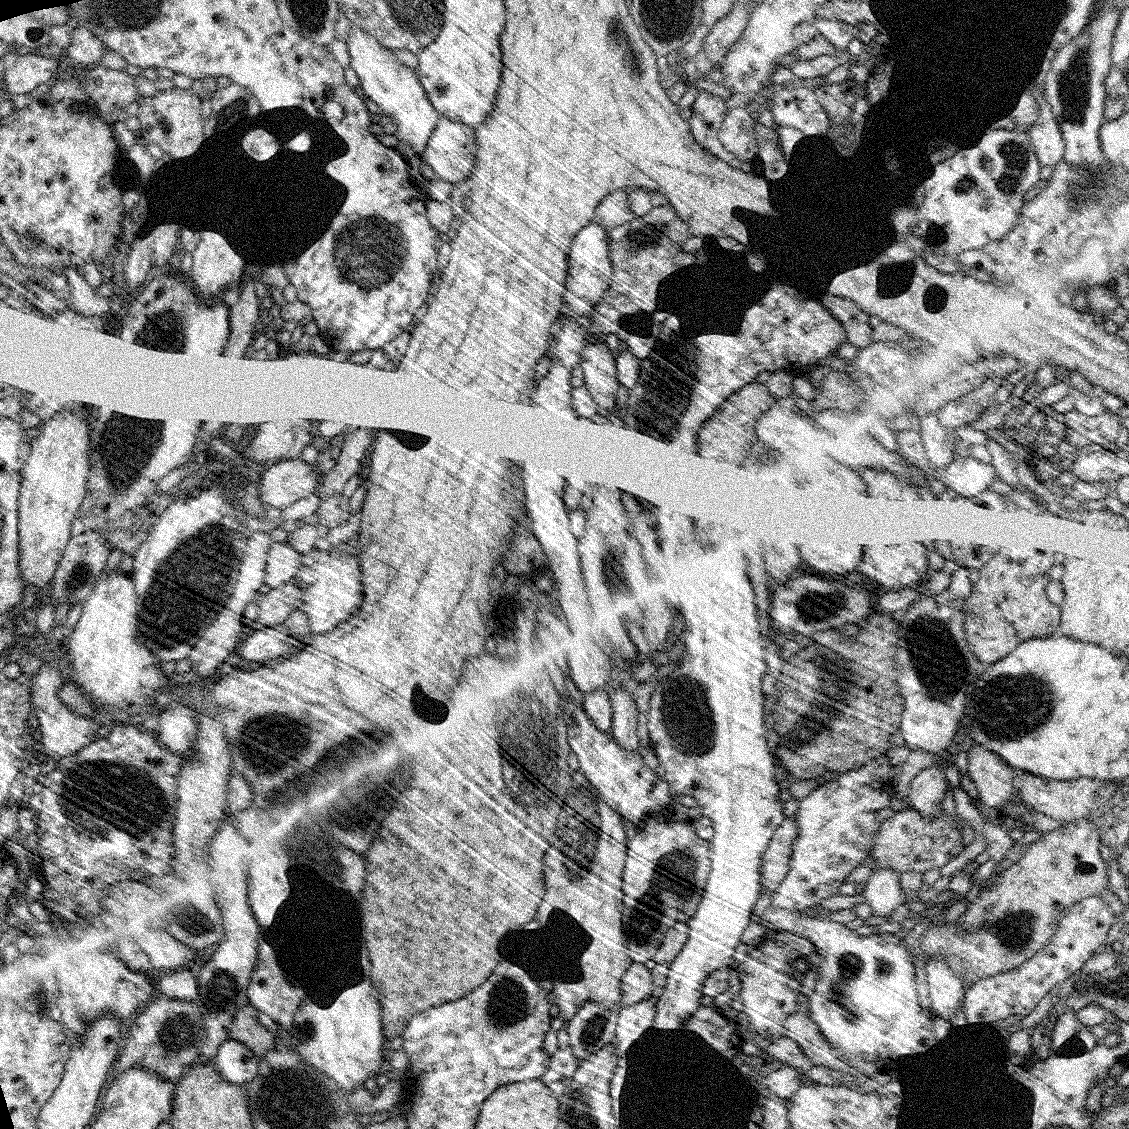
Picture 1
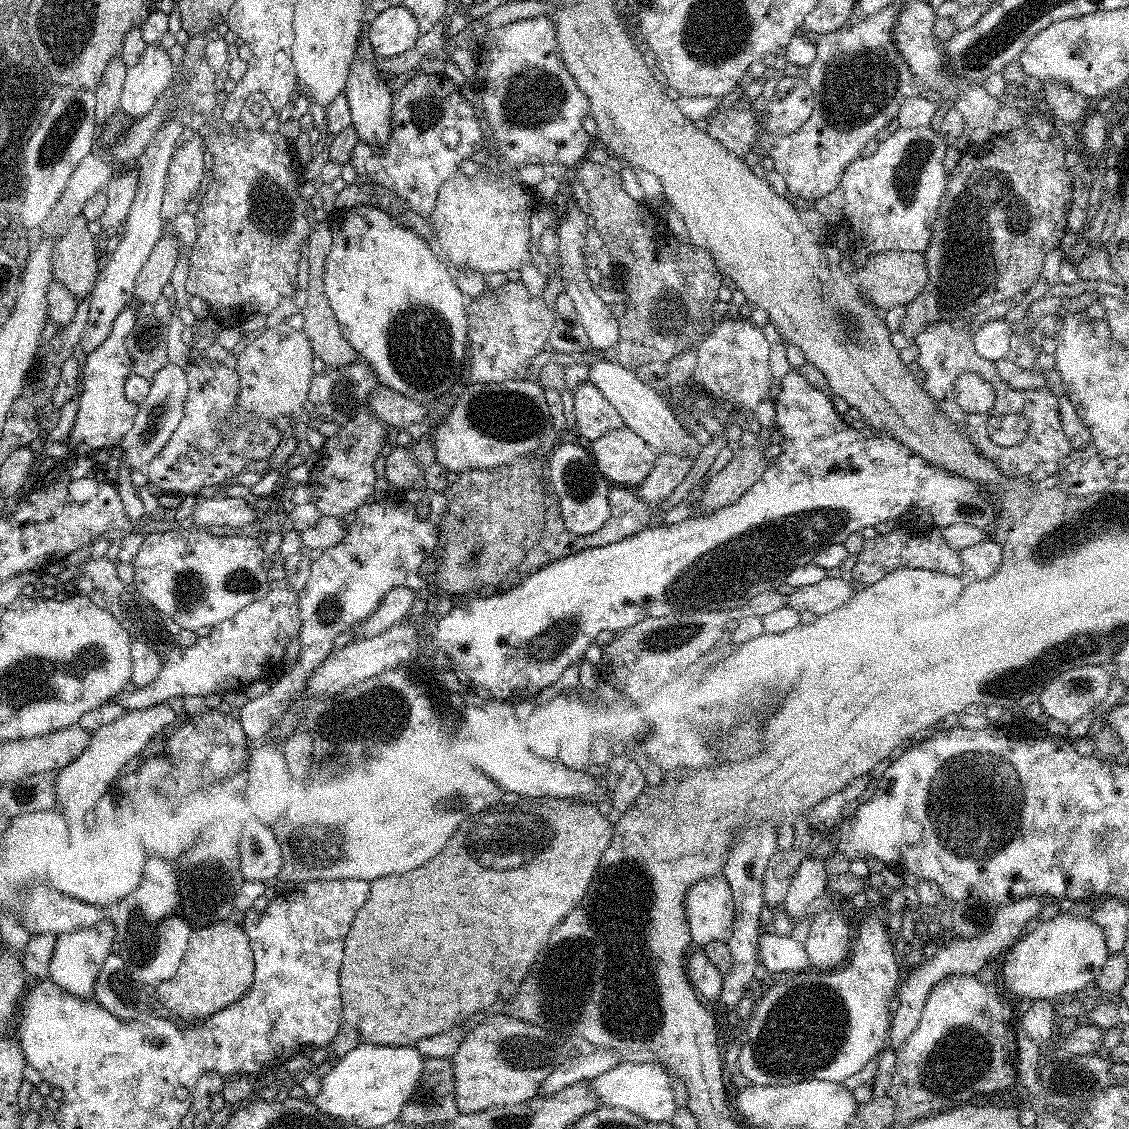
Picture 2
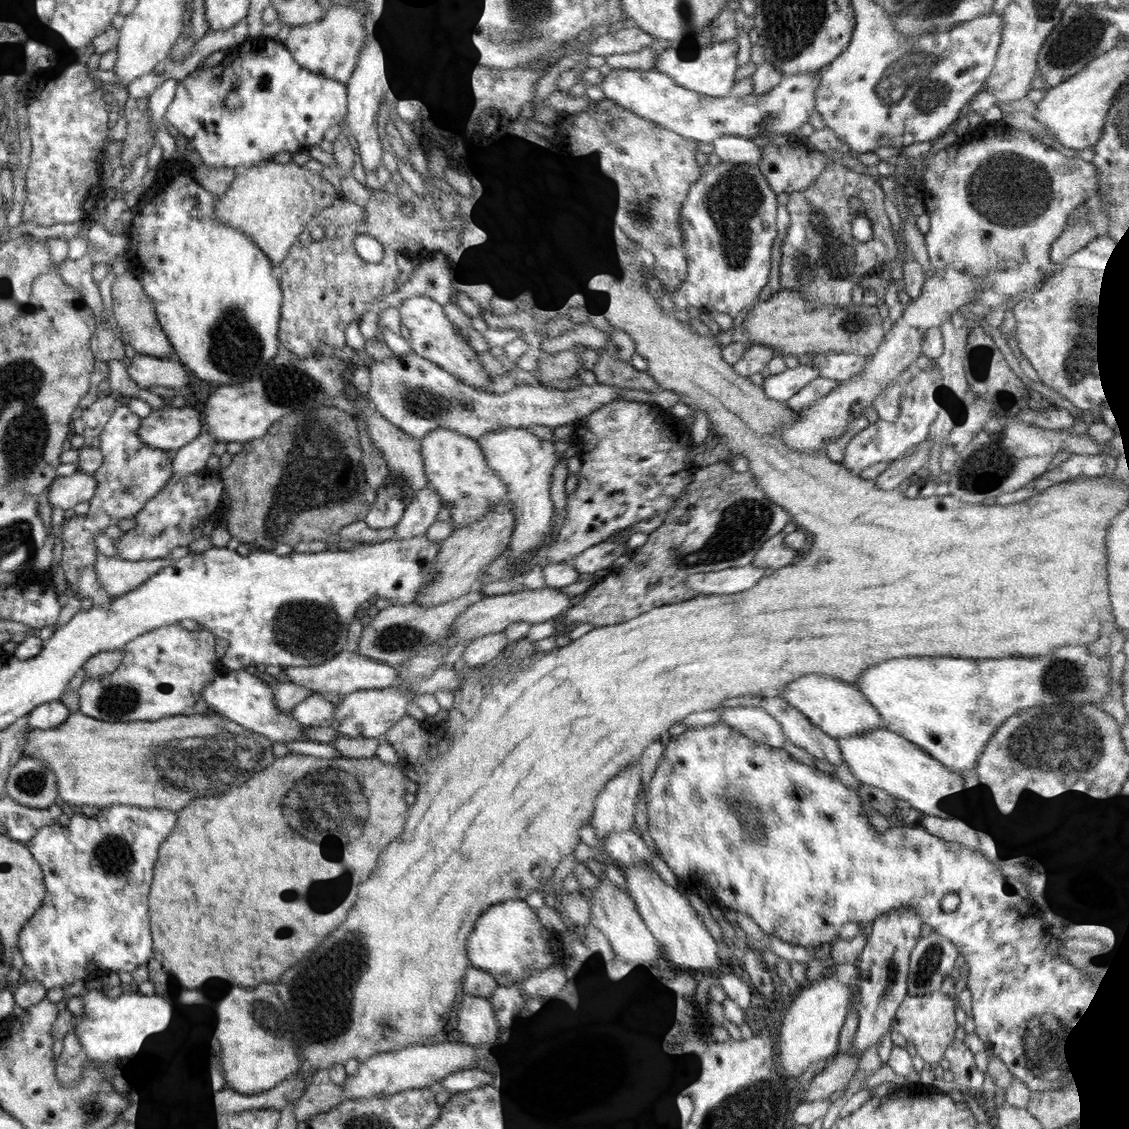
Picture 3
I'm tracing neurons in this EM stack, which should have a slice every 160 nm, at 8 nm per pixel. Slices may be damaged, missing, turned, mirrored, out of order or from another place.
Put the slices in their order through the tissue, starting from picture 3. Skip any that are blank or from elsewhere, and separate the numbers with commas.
3, 1, 2

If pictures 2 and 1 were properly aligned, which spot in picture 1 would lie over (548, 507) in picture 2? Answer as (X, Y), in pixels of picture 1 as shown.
(827, 649)

